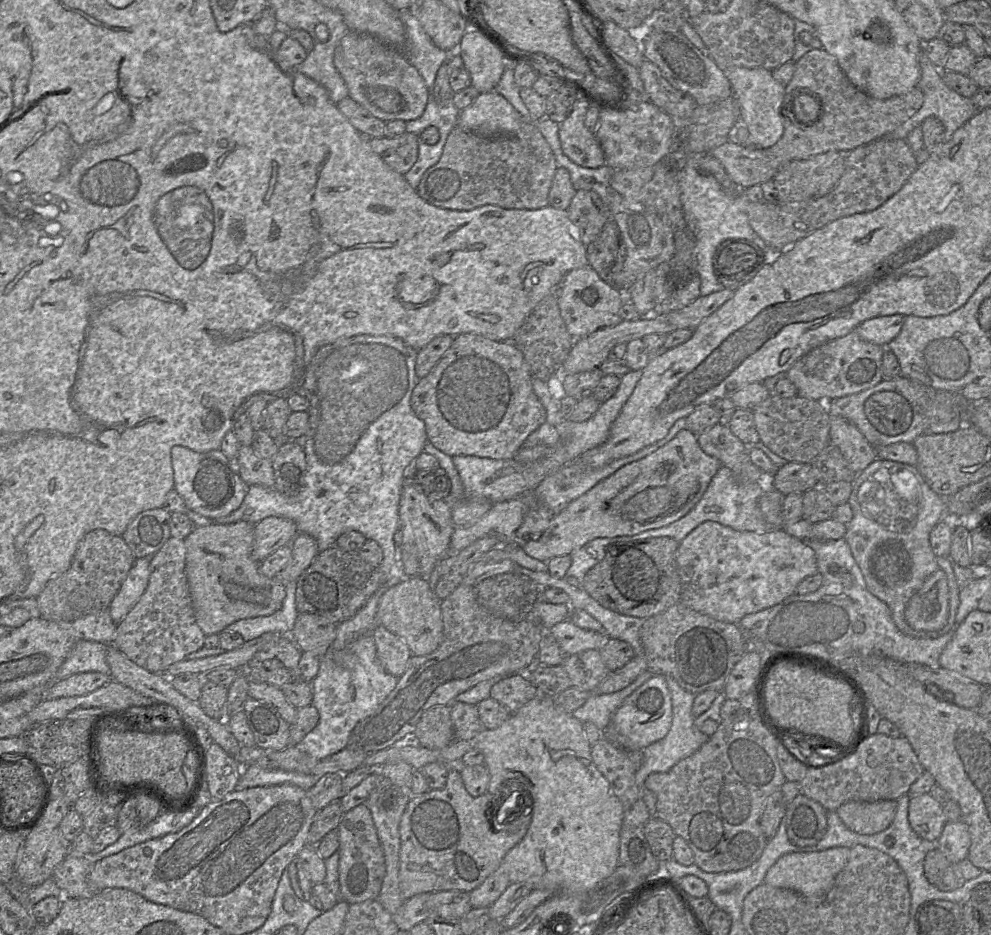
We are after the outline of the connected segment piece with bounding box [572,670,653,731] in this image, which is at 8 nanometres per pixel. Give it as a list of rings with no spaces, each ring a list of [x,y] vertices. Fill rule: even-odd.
[[[646,670],[620,691],[611,694],[590,693],[585,703],[576,709],[572,716],[582,723],[593,723],[598,729],[605,731],[623,701],[652,676],[653,673]]]

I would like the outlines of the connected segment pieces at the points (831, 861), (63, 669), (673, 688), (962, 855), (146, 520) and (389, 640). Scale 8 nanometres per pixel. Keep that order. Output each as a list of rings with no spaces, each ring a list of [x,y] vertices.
[[[832,847],[815,852],[793,852],[781,856],[766,872],[763,883],[795,891],[808,899],[822,899],[846,865],[850,848]]]
[[[79,640],[57,670],[55,680],[83,672],[110,674],[107,663],[108,646],[101,642]]]
[[[662,676],[664,676],[671,694],[672,724],[664,738],[642,750],[643,762],[639,770],[635,773],[635,781],[641,792],[648,790],[644,787],[644,781],[648,775],[669,771],[679,761],[695,753],[709,739],[709,736],[702,733],[696,726],[695,718],[692,714],[692,706],[696,695],[680,687],[672,677]]]
[[[946,821],[940,836],[935,840],[936,848],[952,864],[967,858],[970,836],[967,824],[963,821]]]
[[[154,508],[139,513],[121,535],[134,557],[151,558],[171,537],[171,513],[162,508]]]
[[[376,624],[371,631],[378,660],[383,669],[399,678],[409,663],[412,654],[399,636]]]

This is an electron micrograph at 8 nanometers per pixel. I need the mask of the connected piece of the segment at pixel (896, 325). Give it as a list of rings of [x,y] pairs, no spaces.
[[[900,314],[871,318],[854,330],[862,340],[885,347],[900,332],[903,318]]]

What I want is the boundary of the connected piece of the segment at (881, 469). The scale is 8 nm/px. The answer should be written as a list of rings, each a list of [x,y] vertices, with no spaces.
[[[875,459],[852,481],[847,503],[853,516],[847,524],[844,539],[850,546],[869,592],[889,607],[893,621],[900,631],[903,629],[919,637],[939,637],[940,631],[918,631],[911,628],[904,613],[908,601],[922,587],[926,578],[940,569],[929,536],[946,514],[946,499],[929,487],[916,466]]]

